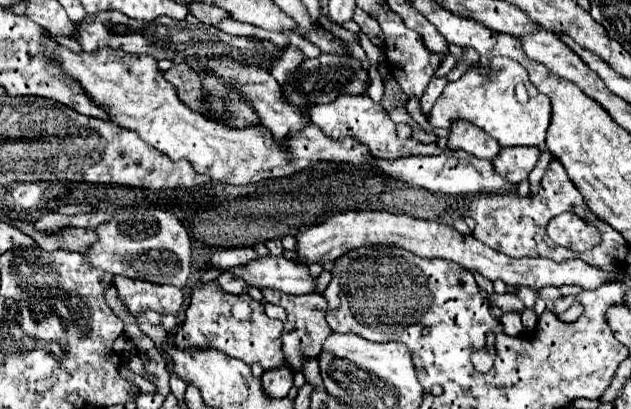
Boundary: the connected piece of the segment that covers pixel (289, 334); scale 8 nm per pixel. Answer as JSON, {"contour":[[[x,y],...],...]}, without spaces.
{"contour":[[[262,290],[266,302],[278,304],[286,310],[286,324],[284,324],[284,356],[292,360],[292,368],[300,372],[300,356],[318,356],[320,354],[320,344],[326,340],[326,336],[332,332],[328,322],[324,320],[326,316],[326,300],[322,294],[304,294],[304,296],[292,296],[284,292],[268,292]]]}

